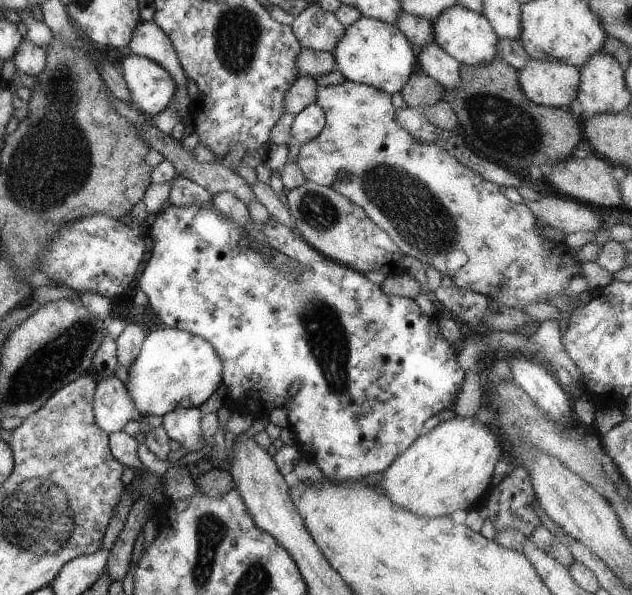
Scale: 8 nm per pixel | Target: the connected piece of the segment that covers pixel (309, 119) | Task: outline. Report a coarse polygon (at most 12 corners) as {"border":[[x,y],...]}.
{"border":[[308,104],[295,115],[291,134],[305,144],[320,135],[325,111]]}

